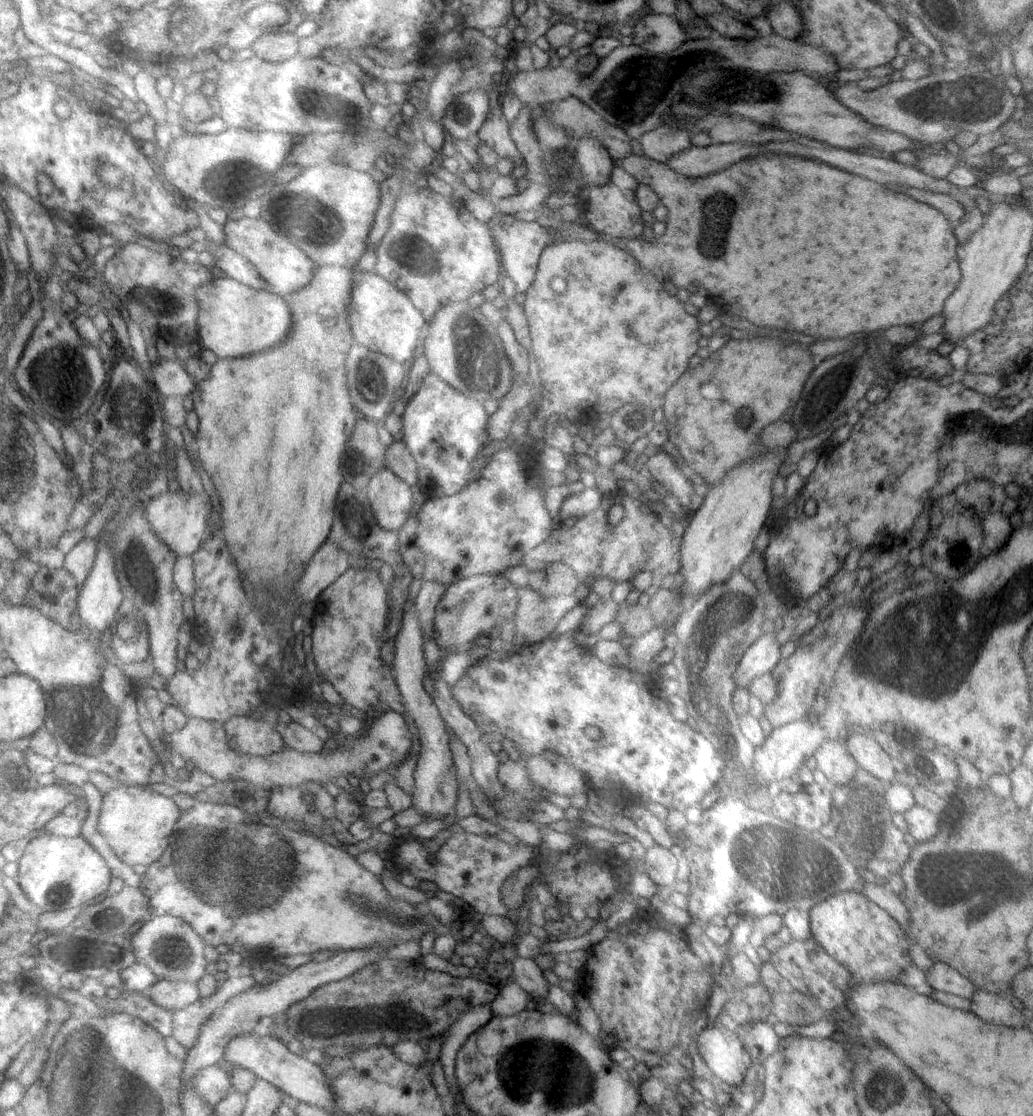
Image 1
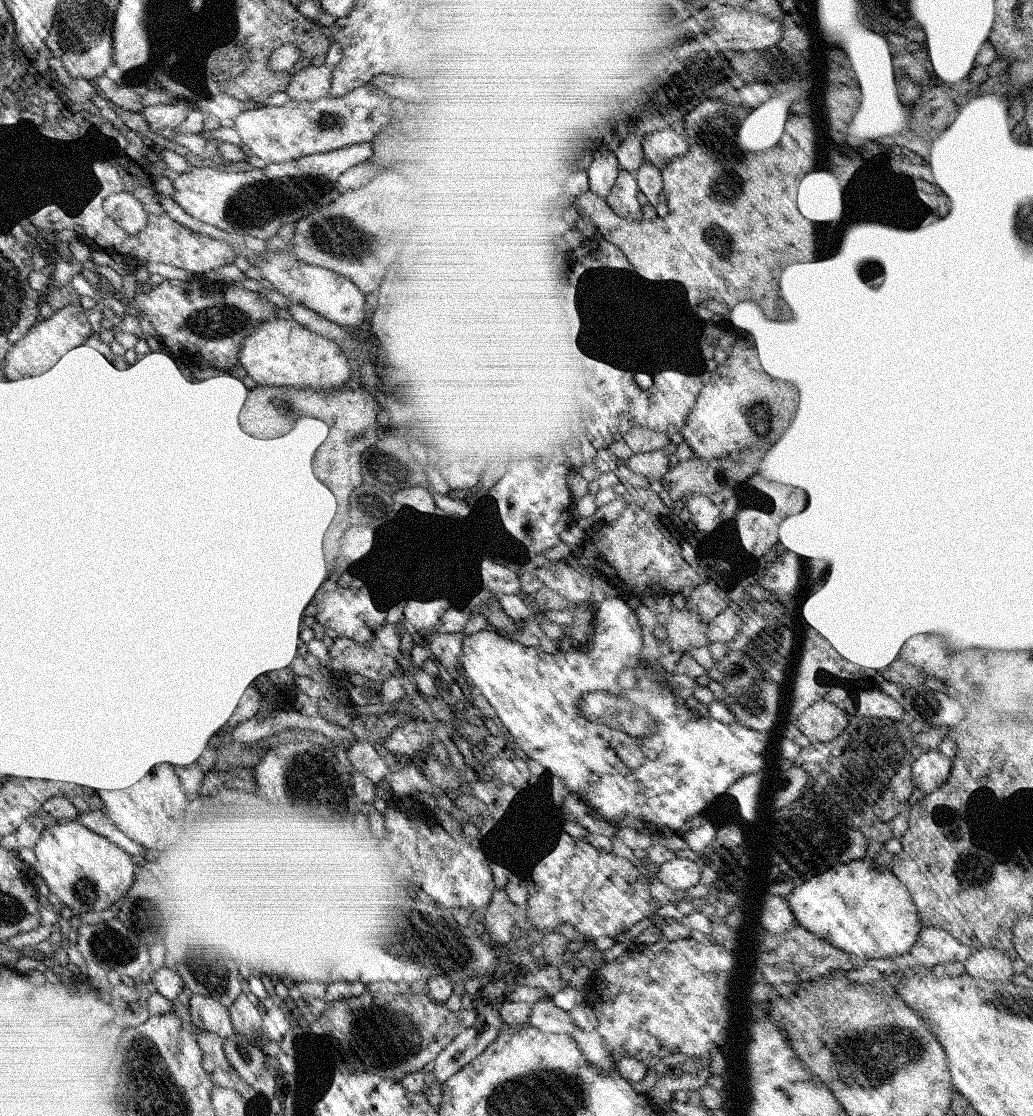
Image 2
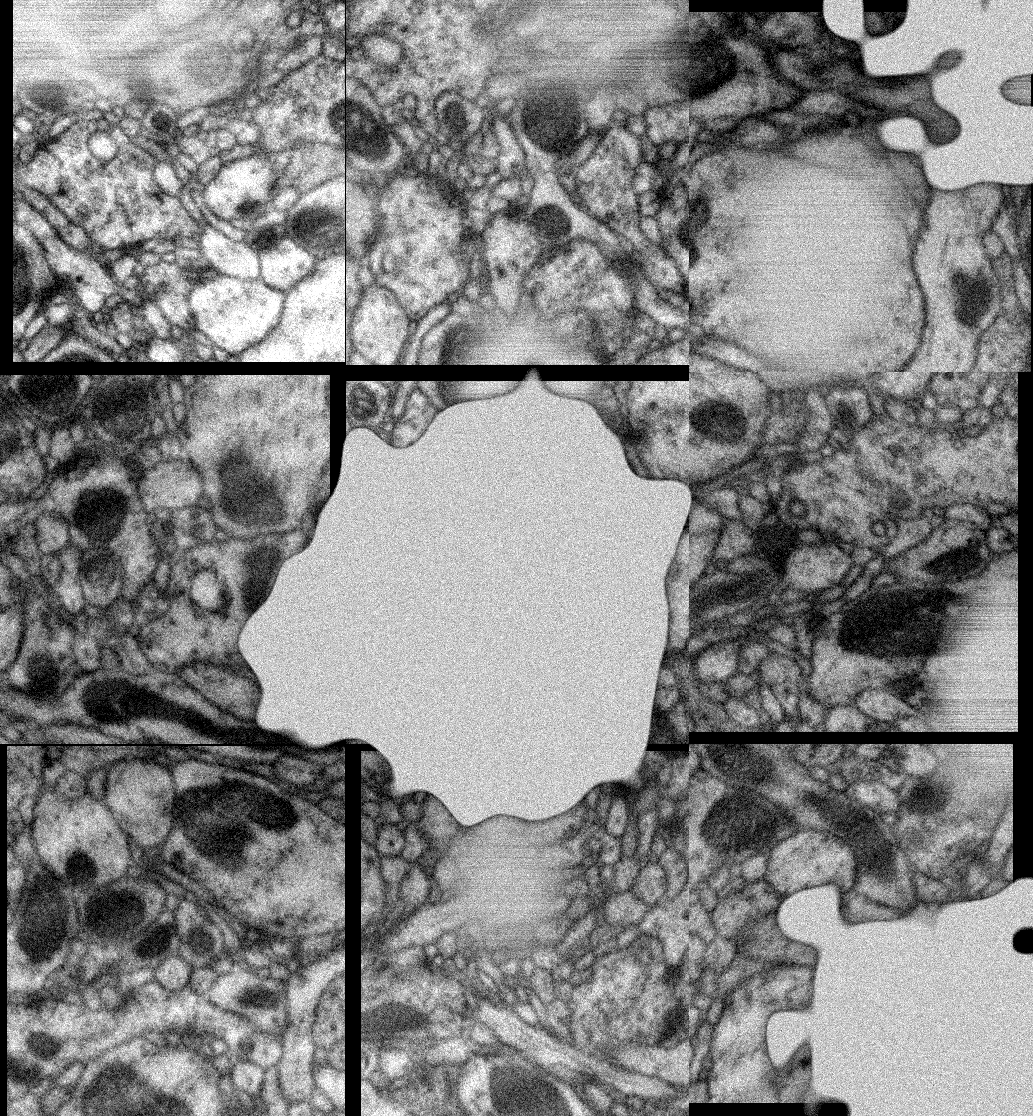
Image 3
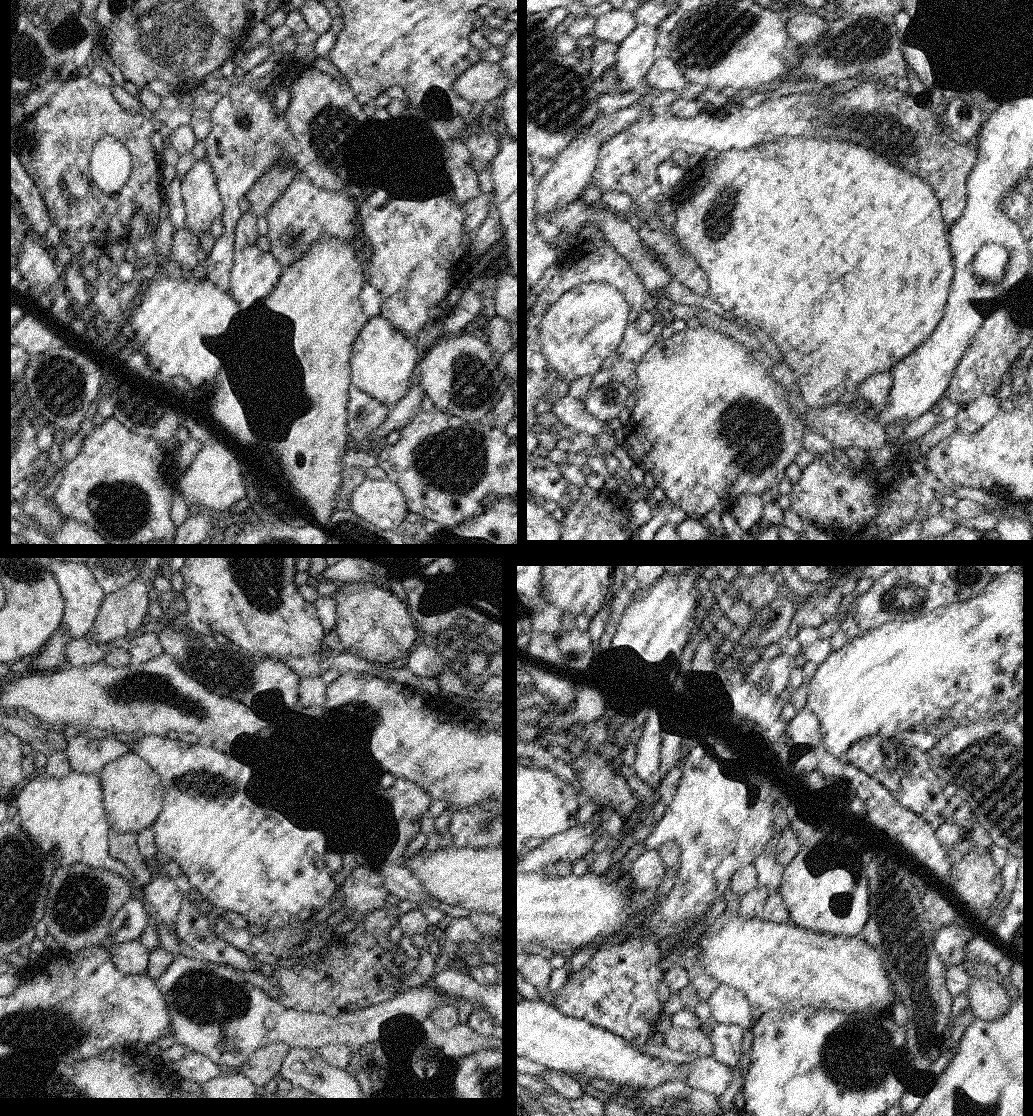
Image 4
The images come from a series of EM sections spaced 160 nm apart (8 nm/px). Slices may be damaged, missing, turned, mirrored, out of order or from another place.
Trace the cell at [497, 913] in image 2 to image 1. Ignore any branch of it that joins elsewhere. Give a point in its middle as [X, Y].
[512, 891]

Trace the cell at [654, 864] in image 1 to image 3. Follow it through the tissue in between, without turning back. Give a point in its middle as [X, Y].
[650, 885]

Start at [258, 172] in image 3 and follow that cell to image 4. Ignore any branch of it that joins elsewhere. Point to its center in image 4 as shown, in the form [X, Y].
[200, 189]

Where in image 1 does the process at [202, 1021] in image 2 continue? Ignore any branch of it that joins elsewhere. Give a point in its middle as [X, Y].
[173, 996]

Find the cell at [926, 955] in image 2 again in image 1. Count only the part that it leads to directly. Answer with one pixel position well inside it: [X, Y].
[945, 979]

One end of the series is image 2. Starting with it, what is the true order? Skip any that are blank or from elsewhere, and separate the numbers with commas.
2, 1, 3, 4

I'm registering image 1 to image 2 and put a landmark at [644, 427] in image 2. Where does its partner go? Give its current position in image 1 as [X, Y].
[637, 410]

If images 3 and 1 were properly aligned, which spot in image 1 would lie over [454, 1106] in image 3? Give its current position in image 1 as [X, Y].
[455, 1095]

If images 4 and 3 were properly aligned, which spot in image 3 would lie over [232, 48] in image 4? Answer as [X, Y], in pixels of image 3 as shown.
[258, 68]

